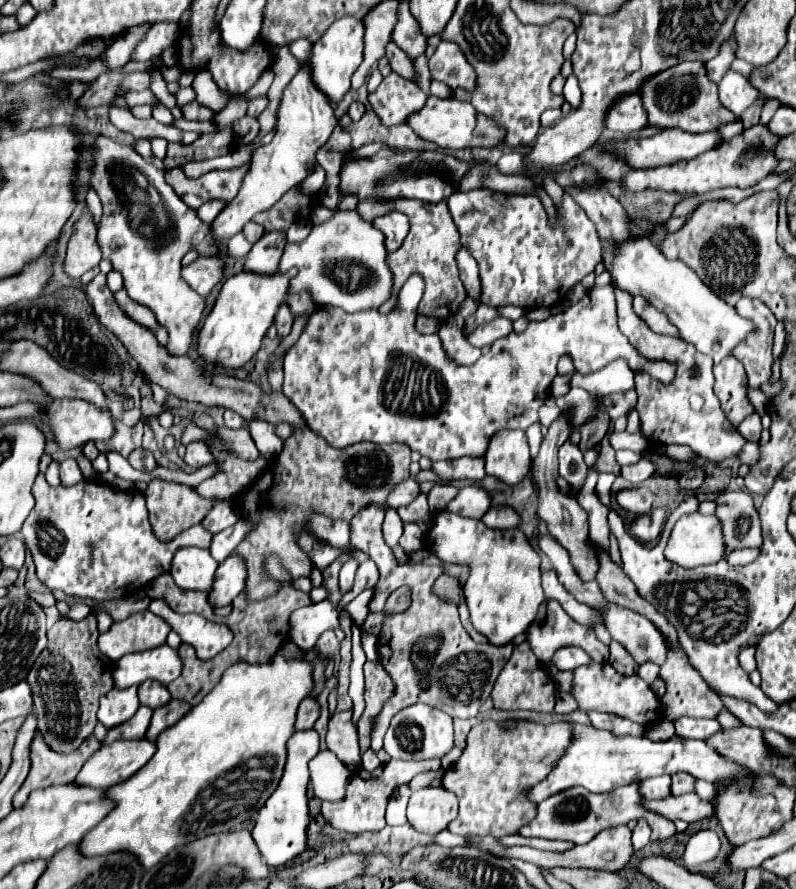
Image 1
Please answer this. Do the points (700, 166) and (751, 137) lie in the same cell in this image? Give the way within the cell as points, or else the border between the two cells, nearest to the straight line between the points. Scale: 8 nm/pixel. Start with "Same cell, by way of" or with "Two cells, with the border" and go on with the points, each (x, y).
Same cell, by way of (705, 170)

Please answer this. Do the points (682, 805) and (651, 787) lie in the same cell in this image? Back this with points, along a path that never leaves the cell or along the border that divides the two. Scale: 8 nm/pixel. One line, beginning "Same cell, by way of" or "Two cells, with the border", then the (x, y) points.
Two cells, with the border (646, 800), (658, 801), (668, 799), (672, 795)

